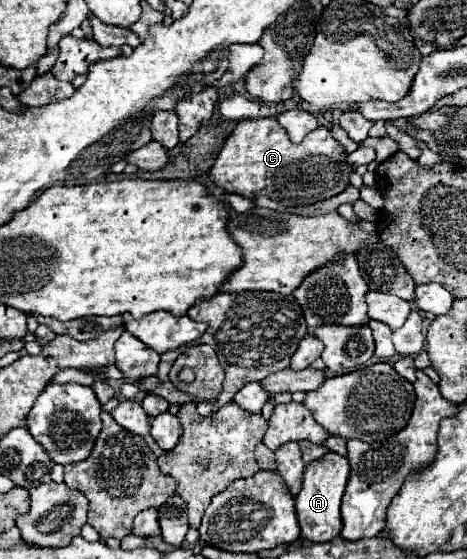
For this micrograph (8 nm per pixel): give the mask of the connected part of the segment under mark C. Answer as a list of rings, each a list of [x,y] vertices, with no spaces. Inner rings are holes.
[[[273,117],[243,119],[235,125],[233,133],[225,139],[213,167],[209,169],[209,179],[221,189],[225,189],[227,193],[237,193],[249,199],[267,195],[281,205],[313,205],[317,201],[341,193],[349,185],[349,163],[345,161],[345,157],[347,155],[343,153],[343,147],[331,137],[331,131],[327,127],[317,127],[301,143],[293,145],[285,129]]]

